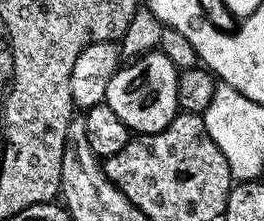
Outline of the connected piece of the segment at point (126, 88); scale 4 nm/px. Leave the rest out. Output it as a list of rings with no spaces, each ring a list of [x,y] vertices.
[[[160,51],[144,53],[137,60],[122,64],[118,68],[117,74],[111,79],[111,83],[107,83],[104,104],[109,105],[111,111],[115,111],[115,115],[119,115],[119,119],[123,119],[123,123],[134,134],[144,135],[163,131],[171,123],[171,119],[176,117],[179,112],[177,103],[178,72],[178,68],[173,65],[171,59]]]

